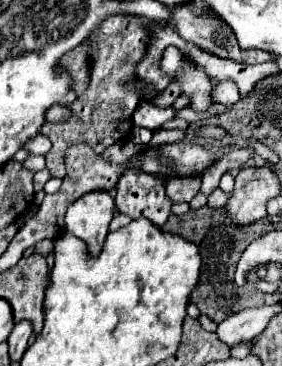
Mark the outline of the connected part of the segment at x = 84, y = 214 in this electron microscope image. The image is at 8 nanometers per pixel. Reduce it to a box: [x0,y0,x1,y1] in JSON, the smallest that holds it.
[66,193,114,257]

